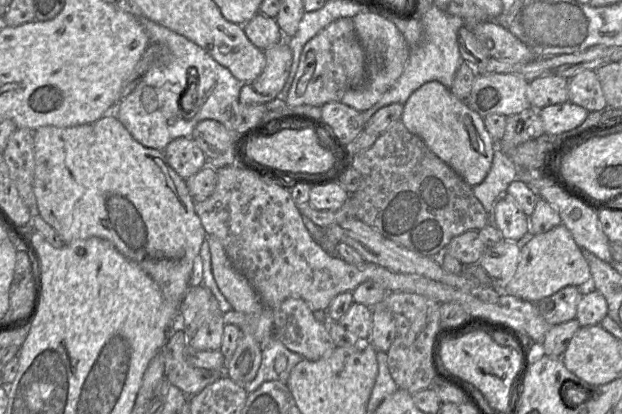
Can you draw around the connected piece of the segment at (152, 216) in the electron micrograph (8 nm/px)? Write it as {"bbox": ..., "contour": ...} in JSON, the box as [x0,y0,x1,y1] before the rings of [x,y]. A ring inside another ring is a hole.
{"bbox":[33,112,264,313],"contour":[[[112,112],[93,123],[72,127],[41,126],[34,130],[33,190],[37,213],[59,234],[65,244],[99,237],[110,242],[122,255],[135,262],[159,286],[164,298],[175,308],[189,289],[194,259],[207,239],[214,279],[234,311],[261,313],[264,304],[246,277],[231,263],[222,244],[207,236],[194,210],[194,199],[186,181],[169,165],[163,151],[146,147],[133,138]]]}

